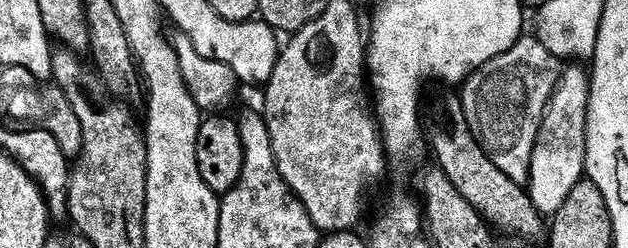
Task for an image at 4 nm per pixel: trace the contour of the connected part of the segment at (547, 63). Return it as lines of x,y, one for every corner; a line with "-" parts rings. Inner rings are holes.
523,37
508,53
500,53
461,84
460,98
464,117
475,130
476,141
512,181
525,184
530,174
530,154
534,151
538,126
546,115
546,106
560,81
563,64
537,37

